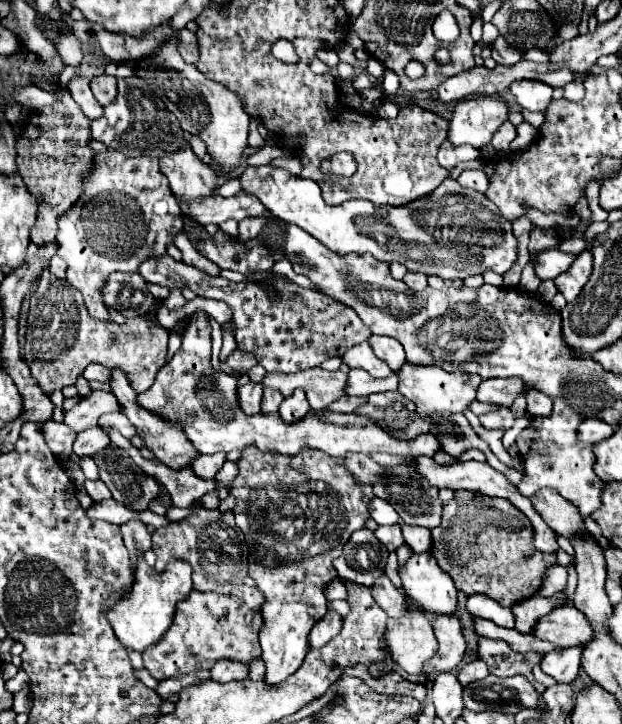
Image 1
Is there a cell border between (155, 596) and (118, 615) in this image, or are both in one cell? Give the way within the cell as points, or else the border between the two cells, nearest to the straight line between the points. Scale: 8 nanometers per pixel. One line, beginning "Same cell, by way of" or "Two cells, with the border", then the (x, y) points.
Same cell, by way of (149, 604)

